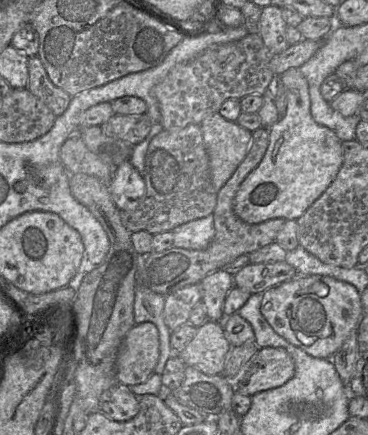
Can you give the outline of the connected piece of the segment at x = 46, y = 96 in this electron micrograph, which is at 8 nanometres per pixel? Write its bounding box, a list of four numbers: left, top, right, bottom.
[26,55,71,117]

